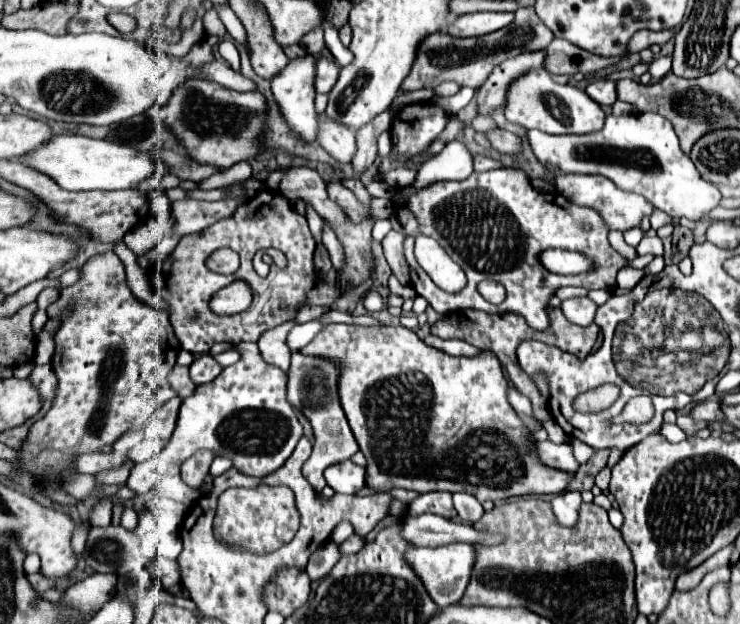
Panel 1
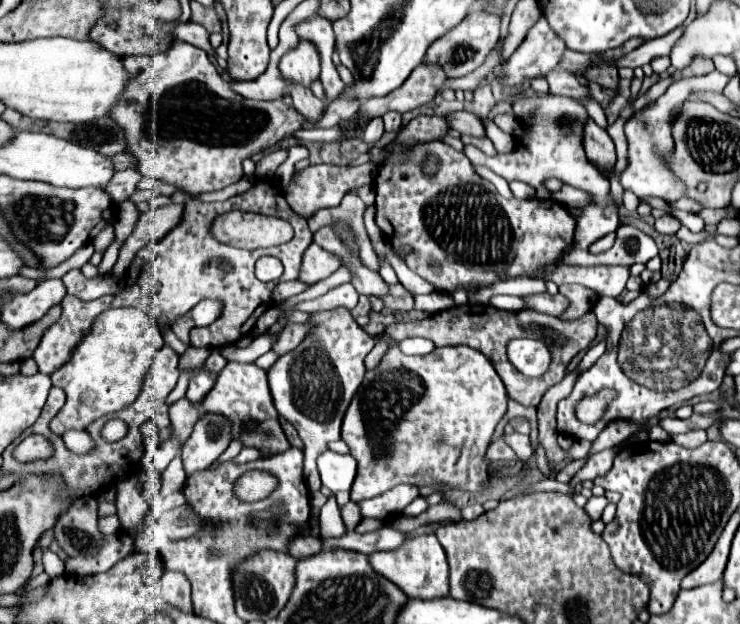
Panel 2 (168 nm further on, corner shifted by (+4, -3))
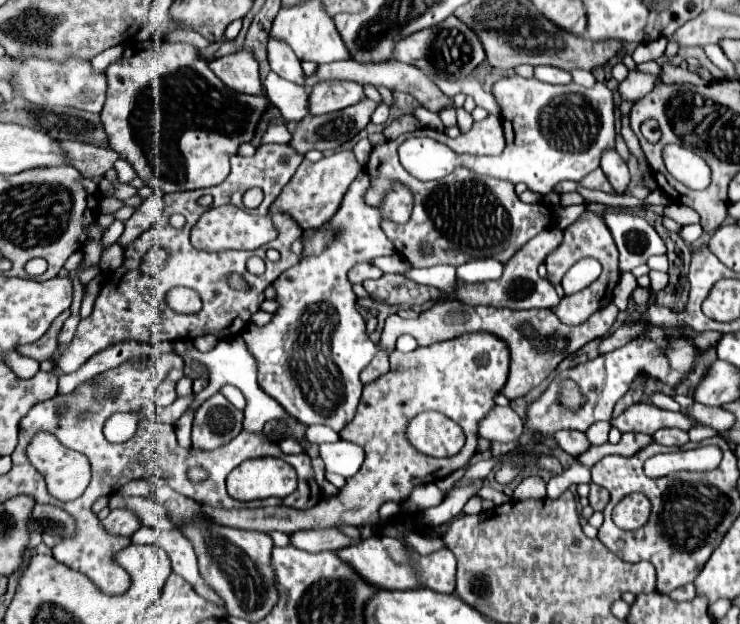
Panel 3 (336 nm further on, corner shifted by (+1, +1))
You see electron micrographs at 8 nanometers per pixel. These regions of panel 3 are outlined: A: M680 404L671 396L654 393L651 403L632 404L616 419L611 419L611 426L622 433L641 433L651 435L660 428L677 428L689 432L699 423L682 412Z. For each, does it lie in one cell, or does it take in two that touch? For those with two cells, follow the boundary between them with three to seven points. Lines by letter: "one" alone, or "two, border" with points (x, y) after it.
A: two, border (650, 403), (664, 409), (680, 411)

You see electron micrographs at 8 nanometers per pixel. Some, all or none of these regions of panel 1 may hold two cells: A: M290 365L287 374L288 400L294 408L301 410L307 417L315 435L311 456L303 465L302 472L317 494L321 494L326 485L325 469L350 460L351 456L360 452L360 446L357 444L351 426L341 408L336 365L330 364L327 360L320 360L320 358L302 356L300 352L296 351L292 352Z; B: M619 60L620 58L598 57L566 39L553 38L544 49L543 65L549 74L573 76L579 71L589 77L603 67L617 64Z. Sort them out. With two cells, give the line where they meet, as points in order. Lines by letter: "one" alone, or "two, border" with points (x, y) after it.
A: one
B: one

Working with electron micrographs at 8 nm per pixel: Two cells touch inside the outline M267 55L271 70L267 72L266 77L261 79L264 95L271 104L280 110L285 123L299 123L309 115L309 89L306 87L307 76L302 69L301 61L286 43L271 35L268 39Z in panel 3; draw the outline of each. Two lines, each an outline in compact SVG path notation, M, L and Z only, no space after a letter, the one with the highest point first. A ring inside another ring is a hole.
M270 35L267 47L270 69L282 79L306 87L306 77L300 59L284 42Z
M269 70L261 79L265 97L276 106L285 123L299 123L309 115L309 89L282 79L277 72Z

